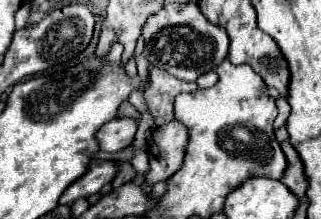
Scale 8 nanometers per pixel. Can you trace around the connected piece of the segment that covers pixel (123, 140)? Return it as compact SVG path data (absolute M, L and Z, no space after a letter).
M129 117L113 119L113 121L105 123L105 127L101 127L101 131L97 131L99 151L117 153L117 151L125 149L133 141L135 129L137 129L137 123L135 123L135 119L129 119Z

